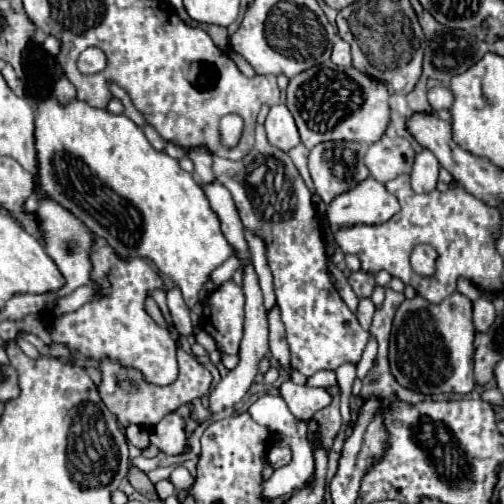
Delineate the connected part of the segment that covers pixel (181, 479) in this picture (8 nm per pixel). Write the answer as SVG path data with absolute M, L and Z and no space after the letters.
M176 467L170 475L170 481L178 487L178 489L190 489L194 485L194 477L190 475L190 471L186 467Z

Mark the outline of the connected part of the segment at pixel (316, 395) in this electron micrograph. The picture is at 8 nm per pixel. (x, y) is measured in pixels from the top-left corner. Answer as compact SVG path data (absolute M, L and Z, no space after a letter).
M290 379L282 383L280 395L288 403L292 415L298 419L304 419L304 421L312 419L314 413L318 413L320 409L324 409L332 403L332 393L328 389L316 389L316 387L308 387L308 385L300 387L300 385L294 385Z

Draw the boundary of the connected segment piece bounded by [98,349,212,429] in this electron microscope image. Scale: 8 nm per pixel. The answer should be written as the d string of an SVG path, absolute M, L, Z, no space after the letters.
M178 349L178 367L180 367L178 379L172 385L160 387L160 385L148 383L138 369L104 359L100 361L100 375L102 375L102 383L98 387L100 397L106 403L106 407L116 415L116 419L124 429L128 425L144 425L144 429L150 429L158 425L168 413L176 411L182 405L190 405L194 399L202 399L210 391L212 375L204 365L198 363L194 355L186 353L184 349Z

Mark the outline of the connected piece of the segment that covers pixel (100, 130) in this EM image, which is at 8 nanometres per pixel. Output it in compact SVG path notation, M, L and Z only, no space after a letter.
M50 97L38 105L36 115L36 151L38 151L38 189L24 203L26 213L38 209L40 197L48 197L68 211L72 211L84 225L96 235L104 237L116 255L120 257L146 257L162 275L168 275L182 291L186 305L192 309L198 303L198 291L210 273L220 267L236 251L226 241L220 219L212 211L206 193L192 173L180 169L178 161L164 151L156 151L142 129L134 125L126 115L112 115L104 109L94 109L78 99L68 105L60 105L56 97Z

